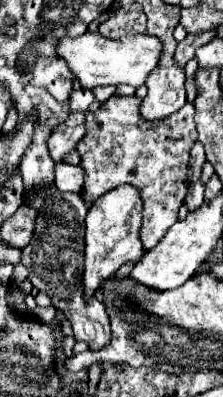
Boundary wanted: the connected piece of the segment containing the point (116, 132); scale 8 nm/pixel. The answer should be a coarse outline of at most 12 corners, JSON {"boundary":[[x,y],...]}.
{"boundary":[[115,94],[77,144],[91,206],[135,184],[151,250],[179,218],[197,142],[193,102],[139,116]]}

